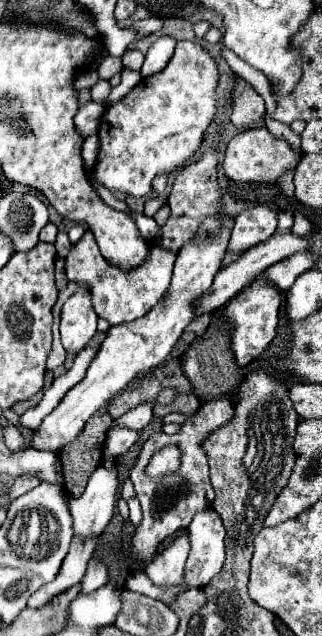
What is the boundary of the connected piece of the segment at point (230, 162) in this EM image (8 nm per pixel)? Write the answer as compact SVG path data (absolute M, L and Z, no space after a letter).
M251 128L251 130L239 132L235 138L231 138L231 142L225 148L223 170L235 182L273 186L281 180L281 176L287 170L295 168L299 164L299 160L301 160L301 154L297 150L293 150L287 140L281 140L281 138L273 136L269 130Z

